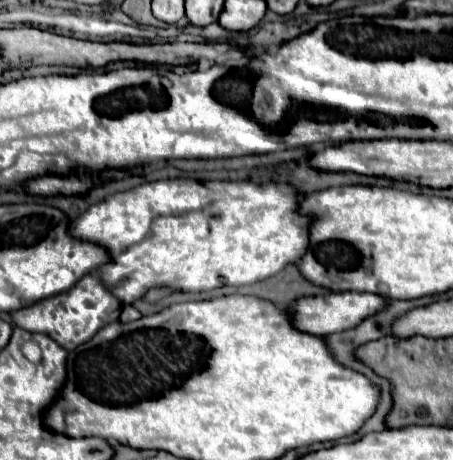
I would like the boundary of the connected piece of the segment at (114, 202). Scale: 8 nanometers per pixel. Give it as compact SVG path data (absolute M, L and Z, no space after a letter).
M158 180L128 192L112 194L90 206L72 220L68 234L108 250L110 260L96 270L96 276L100 276L100 282L122 304L132 304L144 298L150 288L206 292L220 286L244 286L266 280L304 256L308 244L308 218L298 214L298 198L290 184L256 186L254 182Z

